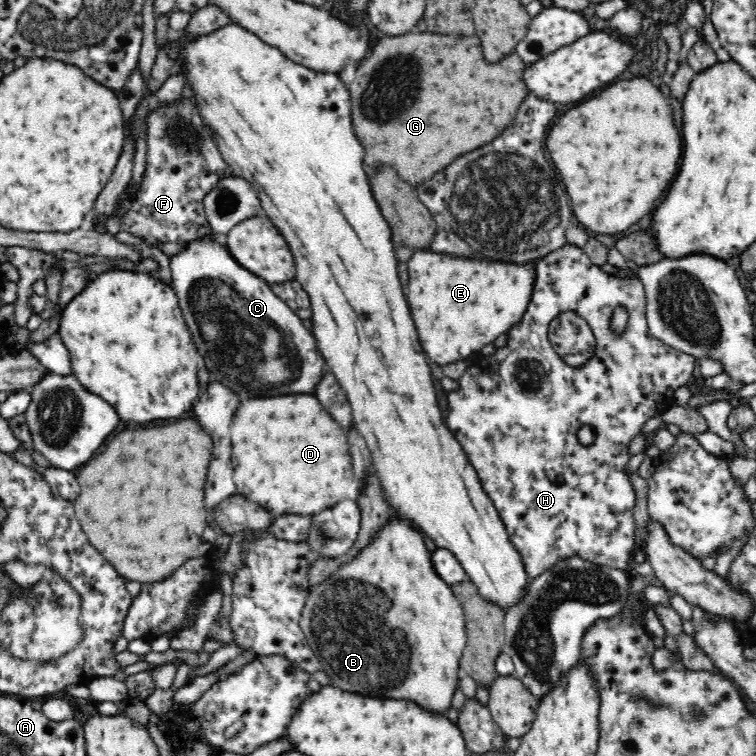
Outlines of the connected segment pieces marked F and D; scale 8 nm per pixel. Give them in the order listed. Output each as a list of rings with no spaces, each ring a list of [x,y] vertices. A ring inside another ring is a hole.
[[[180,100],[168,107],[152,107],[147,116],[147,152],[146,165],[141,186],[137,190],[135,199],[125,212],[122,228],[134,236],[142,238],[150,245],[164,244],[164,242],[187,242],[211,234],[212,229],[206,219],[203,205],[204,196],[226,176],[232,175],[232,169],[220,156],[216,149],[214,135],[210,127],[204,125],[198,107],[192,101],[181,104]]]
[[[294,393],[278,398],[254,398],[238,406],[232,434],[232,458],[234,458],[234,482],[238,494],[250,502],[258,502],[270,514],[316,514],[342,500],[354,500],[358,484],[352,472],[352,458],[348,452],[344,428],[322,408],[314,394]]]

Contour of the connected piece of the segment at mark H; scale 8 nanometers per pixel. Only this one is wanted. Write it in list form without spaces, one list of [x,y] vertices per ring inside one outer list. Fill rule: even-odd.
[[[566,243],[561,248],[548,252],[546,256],[537,258],[533,261],[536,278],[530,306],[524,314],[524,318],[518,322],[506,335],[507,342],[504,347],[499,347],[494,352],[486,356],[486,360],[482,360],[478,366],[470,366],[464,374],[458,378],[459,388],[448,391],[448,414],[446,416],[446,427],[448,431],[455,436],[457,442],[462,445],[470,465],[476,470],[476,475],[482,483],[482,491],[490,497],[492,505],[496,507],[500,521],[506,527],[508,539],[512,541],[514,549],[518,551],[518,555],[522,557],[522,567],[526,571],[526,575],[530,579],[534,579],[542,575],[544,570],[548,570],[552,564],[556,564],[560,558],[564,556],[579,556],[584,560],[594,562],[600,566],[608,568],[618,568],[624,571],[631,571],[633,564],[631,558],[633,553],[640,549],[638,536],[634,533],[634,518],[632,518],[632,508],[636,502],[636,494],[630,483],[630,477],[624,473],[624,466],[628,464],[631,455],[629,454],[629,445],[632,438],[635,438],[640,432],[640,428],[646,424],[646,420],[656,417],[656,414],[666,411],[670,407],[675,406],[674,392],[684,387],[690,380],[694,368],[696,368],[696,357],[688,355],[682,351],[678,351],[658,338],[649,334],[648,322],[646,319],[646,295],[644,295],[644,287],[642,281],[635,275],[629,275],[628,278],[611,275],[606,273],[600,265],[594,264],[590,257],[584,252],[582,247],[575,244]],[[624,307],[628,314],[626,330],[622,336],[615,336],[610,329],[610,318],[613,311]],[[574,312],[581,318],[586,320],[595,337],[595,346],[593,355],[582,366],[569,366],[563,358],[555,351],[555,348],[548,341],[550,322],[560,316],[560,314]],[[583,426],[589,426],[594,433],[594,441],[591,445],[585,446],[579,441],[579,430]]]

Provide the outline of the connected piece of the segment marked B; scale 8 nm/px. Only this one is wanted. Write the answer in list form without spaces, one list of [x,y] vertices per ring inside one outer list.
[[[392,509],[390,520],[370,538],[370,544],[366,544],[364,548],[360,548],[360,552],[356,552],[356,556],[347,558],[347,562],[343,563],[336,572],[320,584],[310,585],[310,594],[306,598],[299,620],[300,628],[308,641],[308,645],[312,648],[312,652],[320,661],[320,671],[326,672],[330,676],[330,684],[338,686],[342,690],[348,692],[356,692],[362,696],[380,696],[380,698],[406,698],[406,700],[414,700],[416,704],[420,704],[422,708],[430,710],[430,712],[438,712],[444,714],[447,708],[452,708],[452,694],[458,686],[458,669],[460,656],[466,646],[466,623],[461,602],[454,596],[450,585],[440,576],[438,576],[431,557],[432,552],[426,548],[424,543],[424,534],[419,526],[416,526],[411,520],[402,518]]]

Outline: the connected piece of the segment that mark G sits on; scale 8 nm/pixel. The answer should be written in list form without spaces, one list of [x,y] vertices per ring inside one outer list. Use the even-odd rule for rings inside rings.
[[[413,31],[398,36],[386,35],[370,48],[372,54],[359,63],[355,78],[347,85],[347,89],[351,98],[352,128],[364,147],[363,162],[367,168],[371,170],[382,166],[396,168],[402,180],[416,187],[424,180],[432,178],[432,174],[444,170],[460,154],[476,150],[486,142],[498,138],[504,132],[504,128],[516,118],[516,110],[528,92],[524,84],[524,70],[529,64],[524,64],[515,50],[514,54],[502,58],[502,62],[486,64],[477,33],[462,36],[464,40],[458,42],[452,38],[456,38],[456,34],[428,31],[424,33]],[[404,94],[408,94],[406,106],[396,106],[396,102]]]

